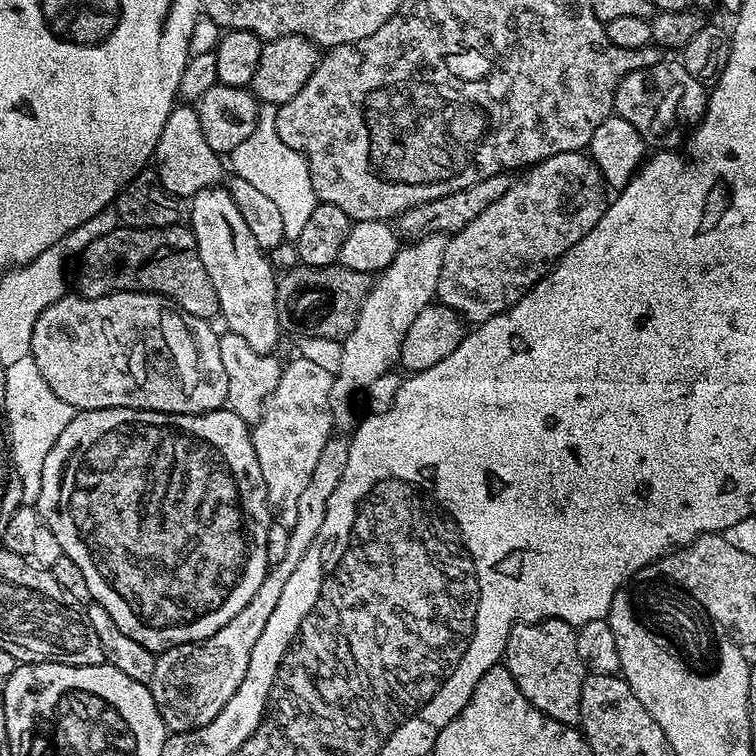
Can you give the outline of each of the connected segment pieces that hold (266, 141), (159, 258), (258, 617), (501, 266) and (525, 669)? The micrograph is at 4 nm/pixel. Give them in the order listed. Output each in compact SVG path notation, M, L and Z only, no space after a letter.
M261 107L254 134L250 134L246 142L241 142L230 153L230 160L232 160L230 168L235 175L246 179L255 189L259 189L259 192L266 194L275 203L283 221L285 241L295 242L298 234L302 234L310 214L314 214L318 201L314 194L314 186L310 182L310 170L304 155L286 146L286 142L278 138L275 107Z
M183 223L167 224L165 228L117 226L112 232L102 234L96 241L90 242L79 254L78 262L80 277L76 280L75 291L85 300L102 298L111 292L158 292L183 312L189 312L203 320L212 322L220 316L220 303L214 282L210 282L210 274L206 274L206 266L202 266L191 227Z
M333 435L331 440L322 446L322 454L314 465L314 474L310 474L310 483L303 488L298 497L298 518L294 526L288 529L289 542L282 562L269 567L262 578L262 586L254 590L254 598L215 632L210 638L197 640L194 644L180 644L177 648L166 648L156 657L154 678L150 685L152 697L164 719L164 726L169 733L189 732L195 728L206 726L218 718L218 714L234 698L234 690L242 686L242 678L246 678L246 670L250 662L250 654L254 650L254 642L262 638L262 630L266 622L270 622L270 614L274 614L278 606L278 598L282 594L282 586L286 586L286 578L294 574L298 562L302 562L302 554L310 550L322 522L326 522L326 506L330 494L338 490L338 482L342 482L342 474L346 470L348 457L348 440L343 435Z
M583 151L554 154L539 164L531 165L521 176L524 176L521 180L513 179L510 190L506 190L498 202L486 206L486 210L482 210L470 226L449 235L448 245L442 254L442 274L438 274L436 300L473 325L484 324L517 304L545 274L556 267L572 245L594 230L606 207L604 175L591 155Z
M539 620L537 624L516 624L504 647L503 663L510 670L518 690L542 714L563 724L580 723L582 682L585 664L578 656L577 629L561 620Z

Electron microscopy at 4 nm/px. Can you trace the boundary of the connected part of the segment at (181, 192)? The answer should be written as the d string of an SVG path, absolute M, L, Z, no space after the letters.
M190 104L175 105L158 138L152 159L157 183L172 196L191 198L203 189L217 187L223 181L221 178L226 166L221 160L221 155L212 150L203 137L195 107Z

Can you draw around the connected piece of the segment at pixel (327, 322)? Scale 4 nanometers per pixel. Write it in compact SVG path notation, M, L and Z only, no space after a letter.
M339 263L331 264L325 268L306 268L297 266L279 273L276 282L276 309L278 322L285 333L293 332L296 338L313 336L323 340L343 341L354 330L358 322L358 314L362 310L366 292L365 273L358 270L340 267Z

